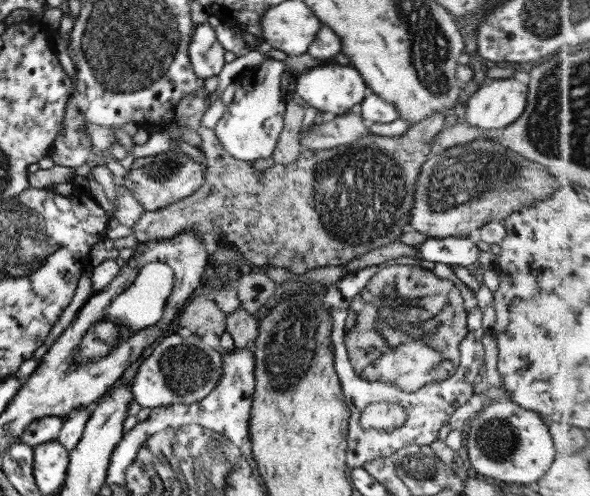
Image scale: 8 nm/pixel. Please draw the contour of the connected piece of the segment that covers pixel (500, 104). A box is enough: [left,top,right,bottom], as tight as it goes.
[464,78,527,129]

